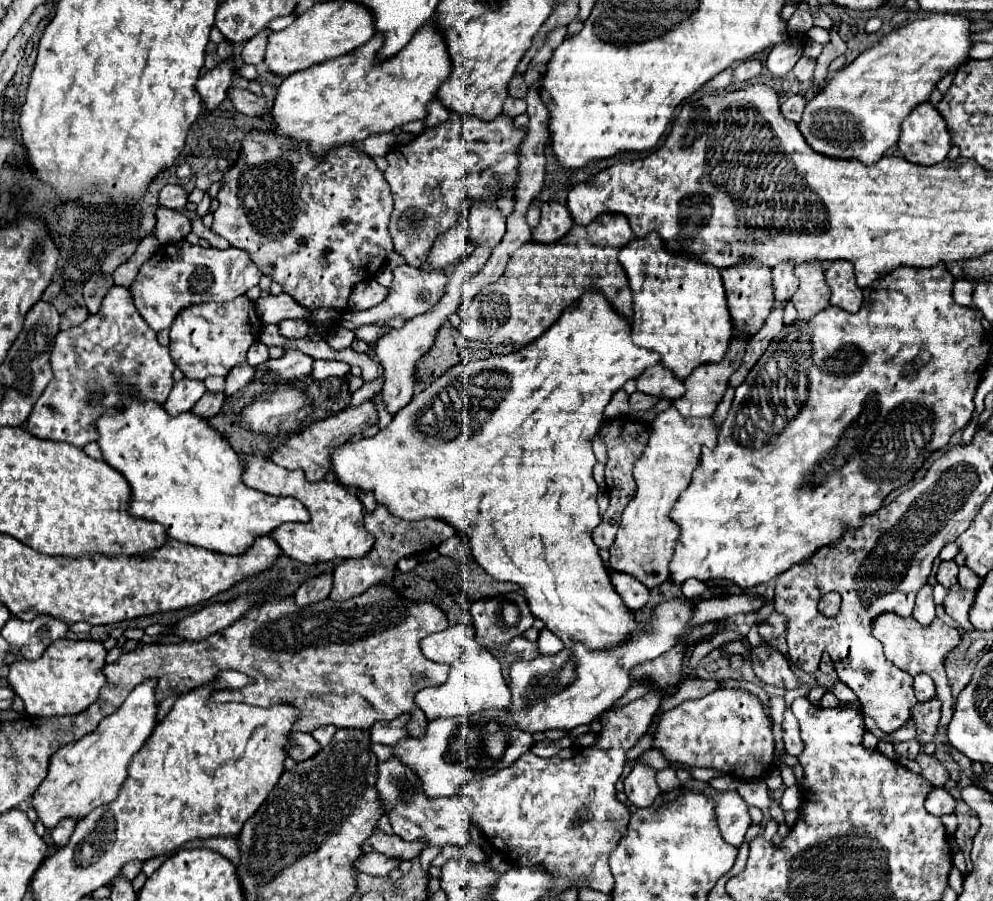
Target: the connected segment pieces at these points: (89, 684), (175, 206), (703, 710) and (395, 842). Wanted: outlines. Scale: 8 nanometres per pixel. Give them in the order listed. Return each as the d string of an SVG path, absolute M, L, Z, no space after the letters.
M57 640L53 642L39 660L19 660L13 662L9 666L9 684L15 690L15 694L25 702L25 710L29 716L65 716L65 714L79 714L83 710L87 710L87 706L91 706L97 696L99 690L105 684L105 674L103 674L103 666L105 666L105 656L107 650L103 646L101 640Z
M163 186L159 192L159 204L169 210L181 210L187 204L187 192L181 186Z
M719 688L711 694L707 694L705 698L683 702L677 708L661 714L661 720L655 730L653 748L661 750L670 764L685 764L691 768L713 768L713 770L731 774L741 780L761 778L765 774L765 770L771 770L771 766L773 766L771 720L765 714L763 704L755 694L751 694L747 690L735 690L735 688Z
M377 828L363 844L363 854L379 852L397 860L413 860L423 852L423 848L425 842L405 842L403 838L397 838L397 834L387 834Z

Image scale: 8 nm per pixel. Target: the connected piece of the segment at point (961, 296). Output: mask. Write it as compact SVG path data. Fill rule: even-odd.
M959 278L955 280L955 286L953 286L953 296L955 300L961 304L961 306L973 306L971 302L971 294L973 294L973 282L969 282L969 278Z

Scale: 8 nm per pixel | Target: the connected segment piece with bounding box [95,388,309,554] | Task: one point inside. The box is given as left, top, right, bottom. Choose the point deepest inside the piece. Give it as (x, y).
(182, 474)

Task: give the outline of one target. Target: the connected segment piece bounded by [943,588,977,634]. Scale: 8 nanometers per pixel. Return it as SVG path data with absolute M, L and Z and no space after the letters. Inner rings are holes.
M959 588L959 590L951 590L949 596L947 596L945 602L943 602L945 612L947 612L967 634L973 632L973 626L971 626L971 622L969 622L969 610L971 610L971 604L973 604L975 594L977 594L977 590Z

